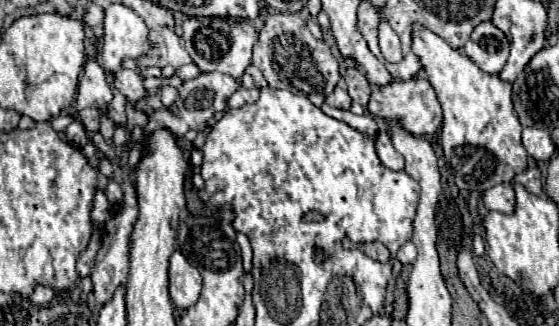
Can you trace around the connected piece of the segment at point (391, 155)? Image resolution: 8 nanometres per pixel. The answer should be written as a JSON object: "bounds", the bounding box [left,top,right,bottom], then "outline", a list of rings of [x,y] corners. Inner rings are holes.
{"bounds":[375,119,403,171],"outline":[[[375,119],[375,121],[379,125],[379,133],[377,133],[377,139],[375,139],[375,149],[377,149],[377,155],[379,155],[381,163],[391,171],[401,171],[403,169],[403,157],[395,151],[393,143],[391,143],[391,137],[387,133],[387,121],[385,119]]]}

